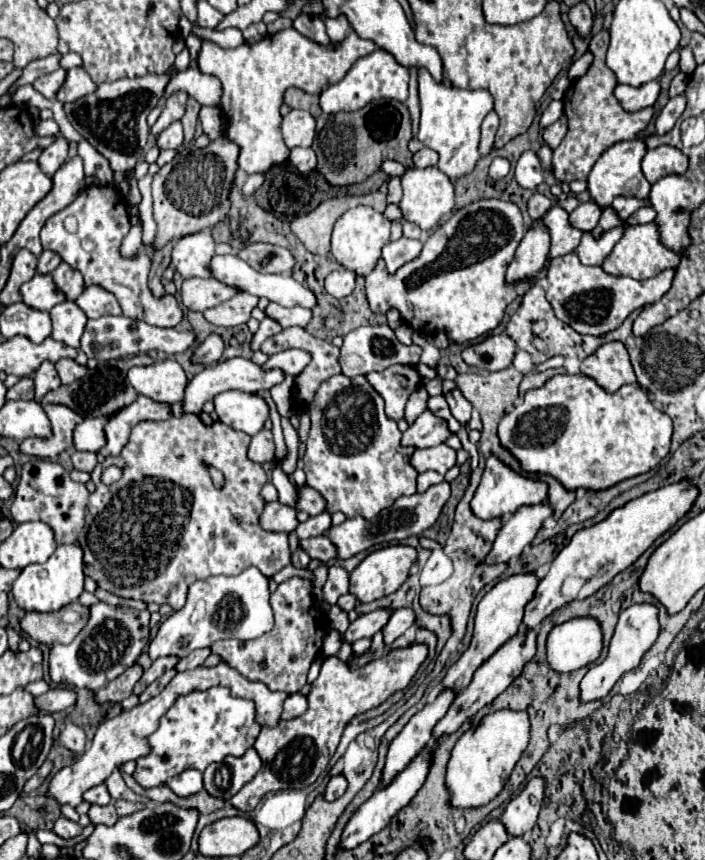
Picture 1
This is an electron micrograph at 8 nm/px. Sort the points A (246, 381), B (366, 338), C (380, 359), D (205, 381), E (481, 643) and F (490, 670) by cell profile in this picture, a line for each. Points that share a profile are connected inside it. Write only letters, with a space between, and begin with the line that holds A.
A D
B C
E
F

